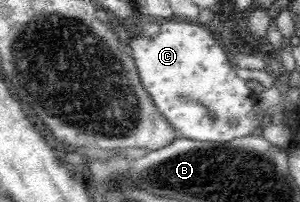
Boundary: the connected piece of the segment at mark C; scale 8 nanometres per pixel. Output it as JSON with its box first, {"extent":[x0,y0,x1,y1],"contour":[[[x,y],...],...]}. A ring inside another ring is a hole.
{"extent":[127,19,271,143],"contour":[[[183,19],[170,20],[163,23],[155,37],[136,36],[127,42],[137,65],[142,84],[152,96],[156,107],[164,117],[180,131],[180,138],[186,138],[202,143],[225,143],[243,137],[259,135],[262,127],[266,127],[271,119],[265,113],[258,111],[259,98],[257,90],[252,90],[236,74],[237,66],[230,64],[221,40],[216,37],[209,27],[199,23],[191,23]],[[229,120],[238,121],[237,126],[230,126]]]}

